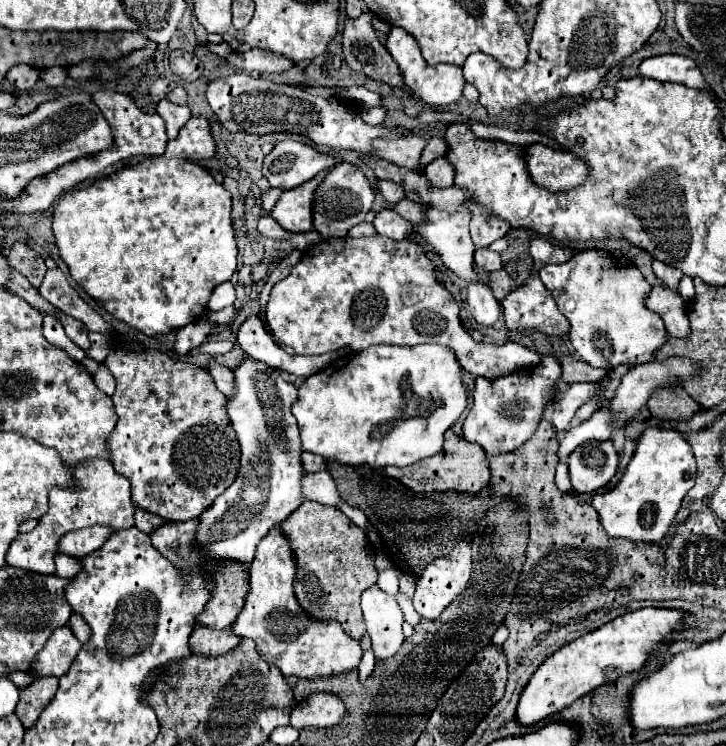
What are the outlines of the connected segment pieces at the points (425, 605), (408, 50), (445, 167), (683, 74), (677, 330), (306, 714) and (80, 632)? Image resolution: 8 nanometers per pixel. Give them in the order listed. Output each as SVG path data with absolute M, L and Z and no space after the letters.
M462 540L458 542L452 552L446 558L438 558L436 562L428 564L420 580L416 582L416 594L414 594L414 608L422 618L440 618L444 608L466 588L472 572L470 562L470 542Z
M392 26L386 38L386 48L392 54L392 58L398 62L402 74L404 74L404 82L406 86L420 96L424 102L428 104L454 104L458 102L458 98L462 96L462 90L466 86L464 74L460 66L448 66L448 64L438 64L438 66L428 66L422 58L422 52L416 44L416 40L412 40L410 32L406 32L400 26Z
M436 158L428 166L428 180L436 188L452 186L452 164L448 164L448 160L444 160L444 158Z
M662 54L646 58L638 66L638 72L640 76L648 76L660 82L682 82L690 88L710 88L694 60L680 54Z
M664 286L652 288L650 296L646 298L646 306L660 314L666 324L666 330L674 338L688 338L690 336L690 322L686 314L686 306L680 300L680 294L668 292Z
M314 692L294 706L290 724L302 728L332 728L346 716L344 702L332 692Z
M72 614L70 628L72 628L74 636L76 636L76 638L78 638L82 644L86 644L86 642L88 642L88 638L92 636L92 630L90 630L90 626L88 626L84 620L80 620L80 616L76 616L76 614Z

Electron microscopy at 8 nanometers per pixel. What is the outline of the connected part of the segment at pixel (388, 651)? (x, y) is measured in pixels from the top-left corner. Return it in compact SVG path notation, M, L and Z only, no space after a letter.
M372 586L362 594L362 612L376 660L384 662L394 656L404 642L402 610L394 596L384 594L378 586Z

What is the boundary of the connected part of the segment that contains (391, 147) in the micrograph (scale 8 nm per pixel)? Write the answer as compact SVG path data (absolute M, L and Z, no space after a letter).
M410 132L404 140L376 140L376 154L388 162L394 162L396 166L416 170L424 146L426 140Z

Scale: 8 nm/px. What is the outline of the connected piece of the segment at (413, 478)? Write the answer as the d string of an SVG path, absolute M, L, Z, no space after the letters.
M448 430L444 434L444 443L442 452L438 452L438 456L432 456L428 460L404 466L404 468L396 468L396 466L388 466L386 474L400 480L402 484L406 484L408 488L412 488L414 492L440 492L458 491L464 493L478 493L488 486L490 482L490 470L488 470L488 457L486 452L472 442L466 442L464 438L456 436L452 430Z

